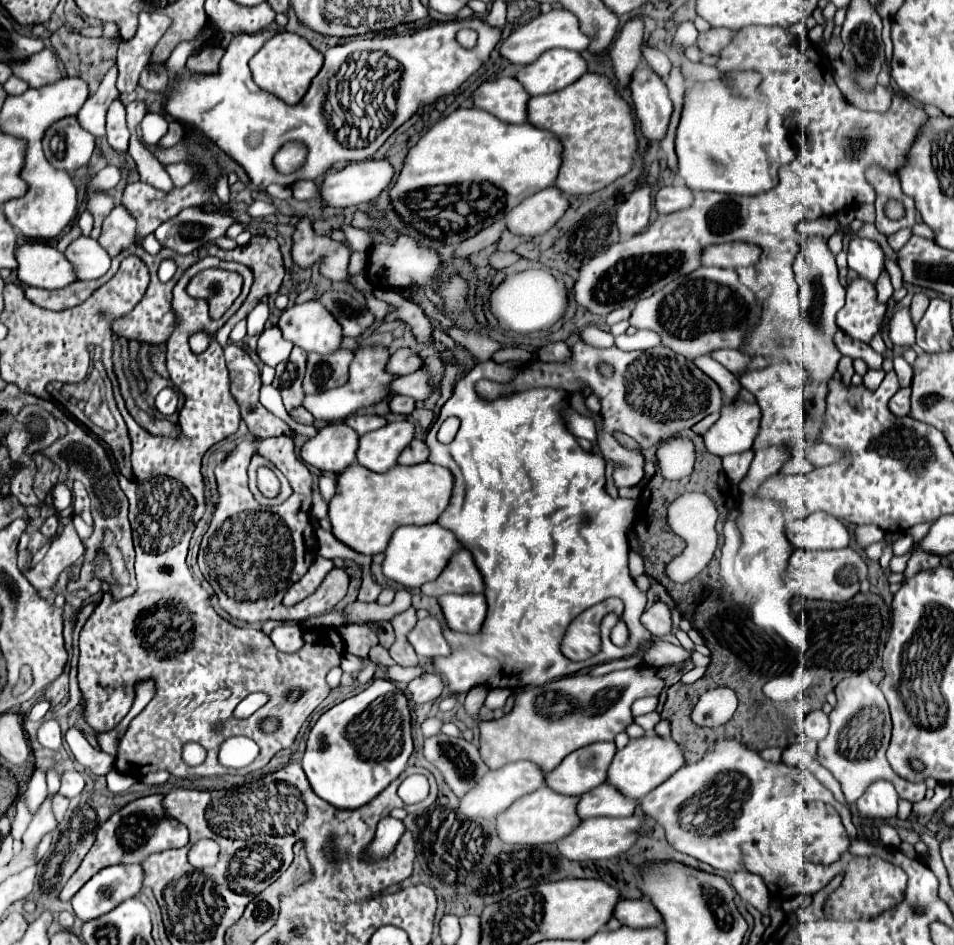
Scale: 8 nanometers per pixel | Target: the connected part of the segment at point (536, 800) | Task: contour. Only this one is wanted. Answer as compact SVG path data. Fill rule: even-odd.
M540 787L538 791L520 797L514 801L506 811L502 811L496 817L496 833L504 843L520 843L520 845L542 845L542 843L554 843L578 823L578 815L574 815L574 803L578 803L576 797L554 793L548 787Z

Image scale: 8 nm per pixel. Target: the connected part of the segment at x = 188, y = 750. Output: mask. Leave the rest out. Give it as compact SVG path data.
M187 743L183 747L182 758L190 766L196 766L203 763L206 758L206 750L198 743Z

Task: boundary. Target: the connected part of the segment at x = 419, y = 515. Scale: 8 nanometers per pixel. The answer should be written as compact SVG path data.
M430 461L412 467L394 465L386 473L374 473L352 463L346 471L336 475L336 485L338 489L328 503L332 535L356 553L376 555L386 549L390 535L400 525L426 525L442 515L450 501L452 475Z

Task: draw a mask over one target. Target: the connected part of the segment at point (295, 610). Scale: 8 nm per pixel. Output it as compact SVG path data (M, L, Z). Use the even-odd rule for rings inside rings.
M270 437L270 439L244 439L234 451L214 469L218 483L218 505L198 555L198 565L204 579L212 585L220 599L220 607L230 613L230 617L246 623L274 621L304 621L308 617L324 615L336 607L346 595L350 577L344 569L330 571L318 591L300 601L294 607L282 607L282 595L286 587L296 583L310 567L316 555L314 529L310 525L310 489L312 475L298 459L296 447L290 437ZM254 455L270 459L292 485L292 495L278 507L260 507L254 503L248 489L248 465ZM272 511L272 515L270 515ZM222 527L222 531L218 531ZM226 531L226 537L224 537Z

